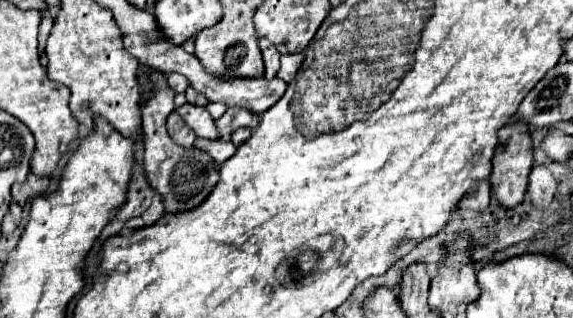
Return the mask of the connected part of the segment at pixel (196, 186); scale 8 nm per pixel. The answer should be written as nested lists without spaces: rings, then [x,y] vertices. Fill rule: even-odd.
[[[153,71],[153,83],[155,87],[155,95],[145,103],[145,109],[141,109],[143,115],[143,133],[145,133],[145,157],[143,157],[143,171],[145,177],[149,181],[149,185],[163,197],[163,207],[165,213],[185,213],[191,211],[195,207],[199,207],[209,193],[213,191],[213,187],[219,181],[219,173],[215,169],[215,161],[209,153],[197,149],[195,145],[191,147],[181,147],[177,143],[173,143],[173,139],[169,137],[165,123],[167,117],[173,113],[175,105],[173,105],[173,97],[175,91],[169,89],[167,85],[167,77],[159,71]]]

